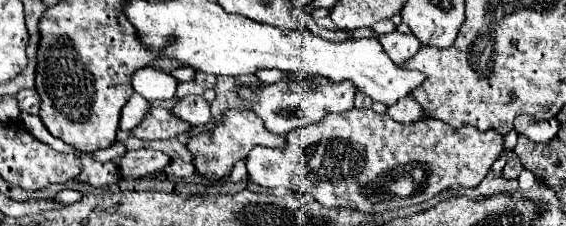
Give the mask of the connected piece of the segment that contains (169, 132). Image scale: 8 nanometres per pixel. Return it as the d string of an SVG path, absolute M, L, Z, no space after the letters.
M151 108L149 118L145 118L131 136L137 136L141 140L169 140L177 138L179 134L189 132L193 126L189 122L183 122L181 118L175 118L171 110L165 108Z

